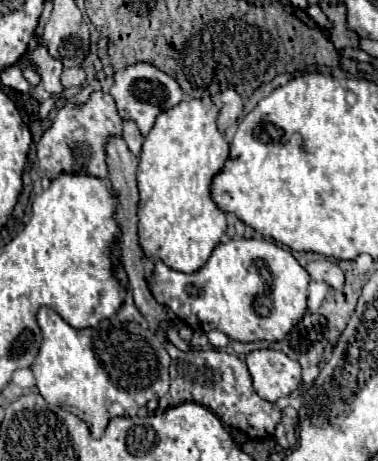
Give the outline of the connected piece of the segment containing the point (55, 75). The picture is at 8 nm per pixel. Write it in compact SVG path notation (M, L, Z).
M44 46L32 50L26 58L26 64L28 62L34 62L40 70L40 78L42 78L42 84L44 88L50 92L50 94L62 94L64 92L64 86L60 84L60 74L62 74L62 62L52 58L48 54L48 50Z

